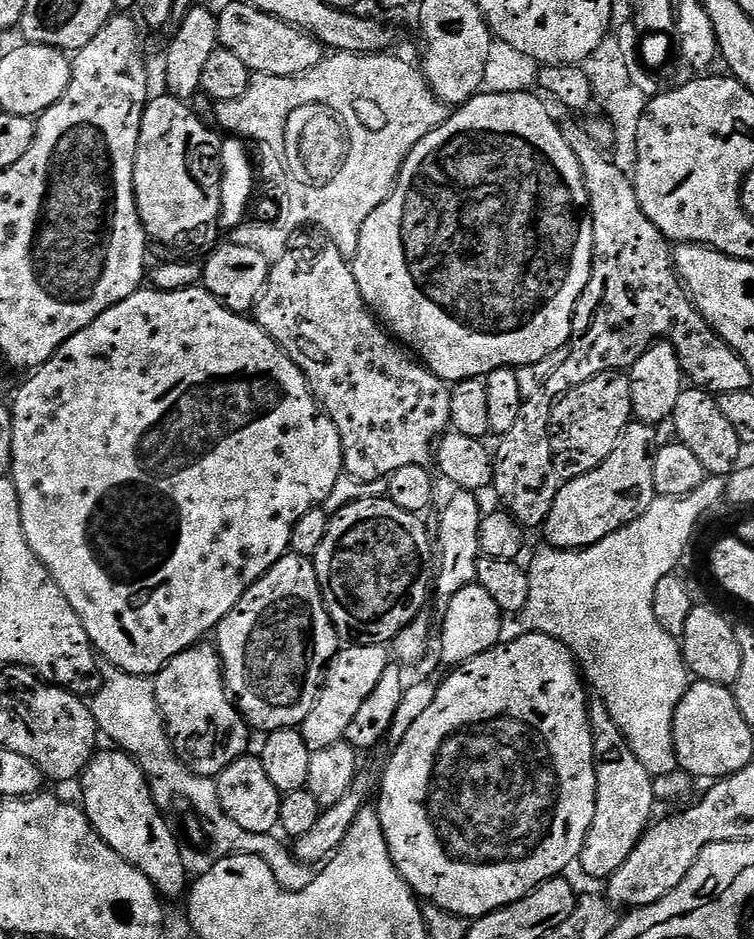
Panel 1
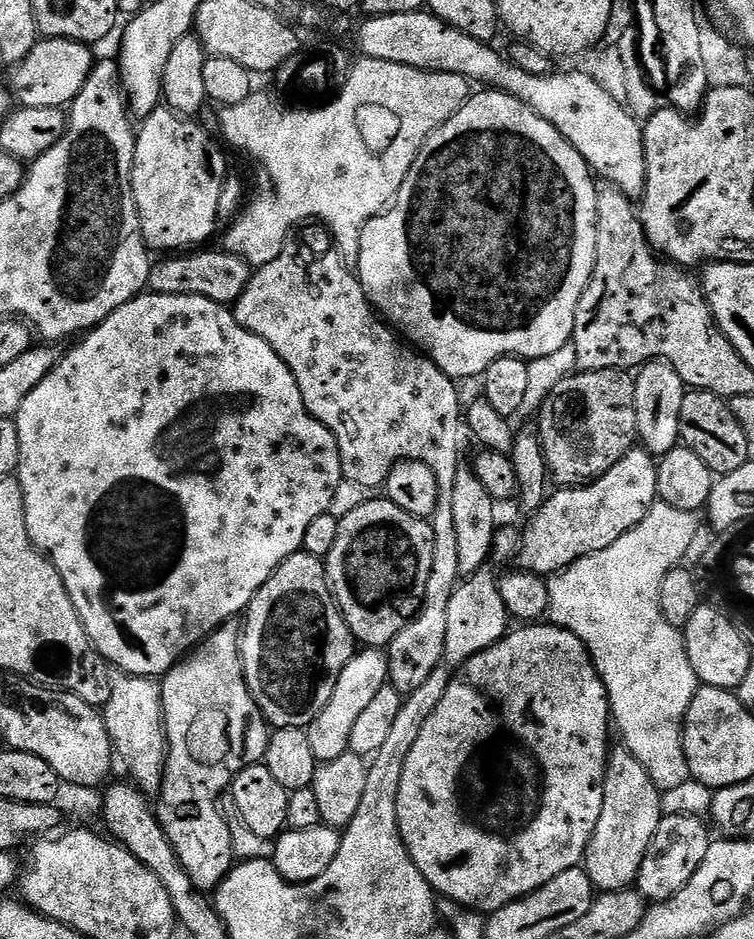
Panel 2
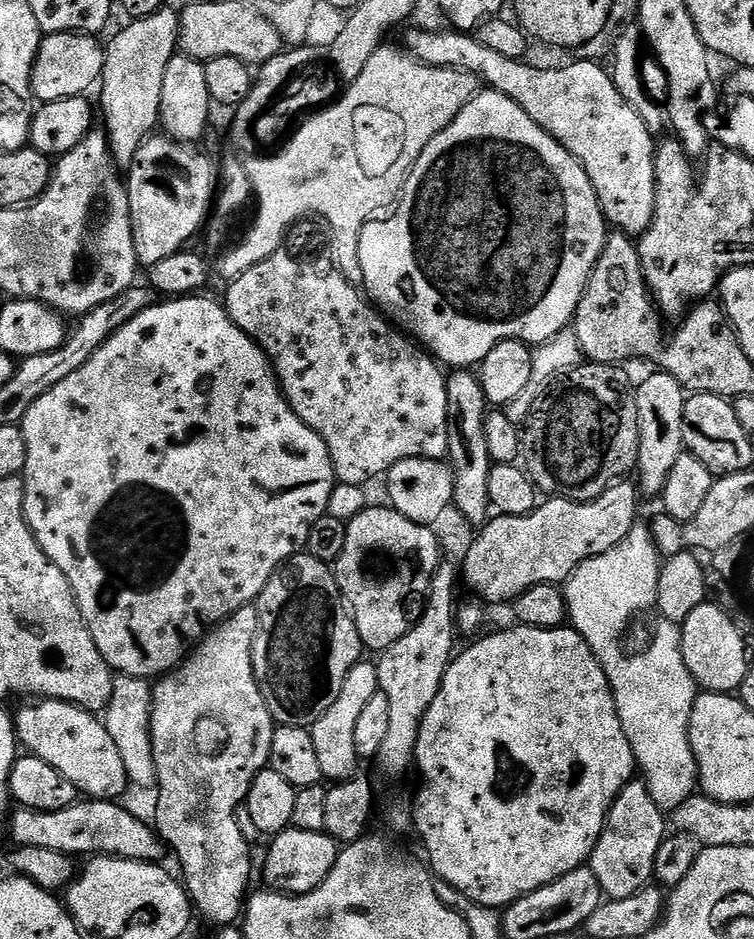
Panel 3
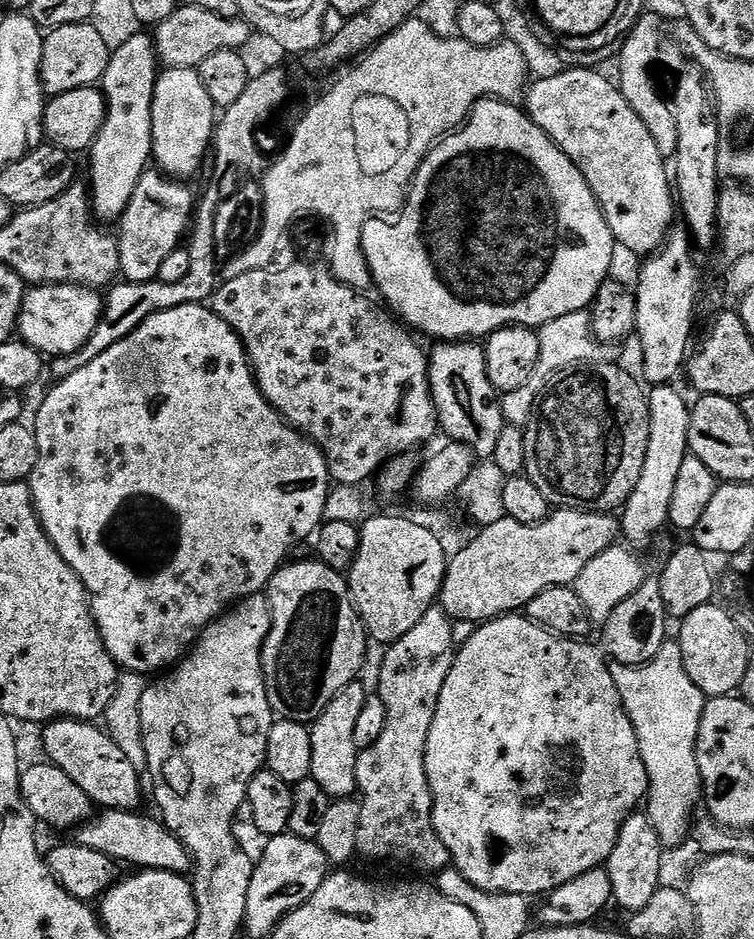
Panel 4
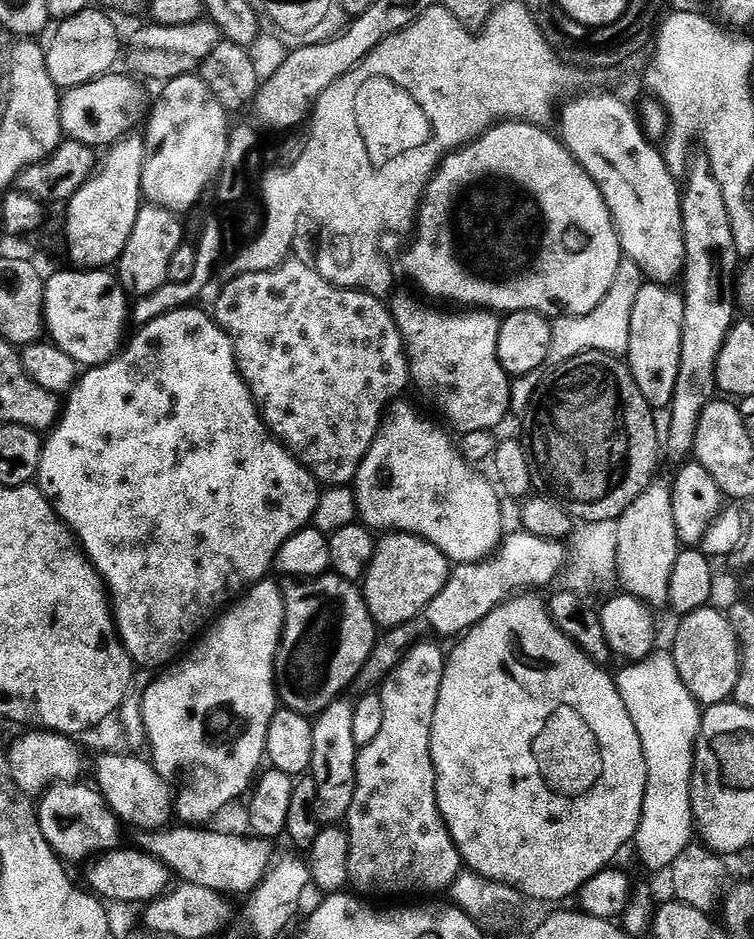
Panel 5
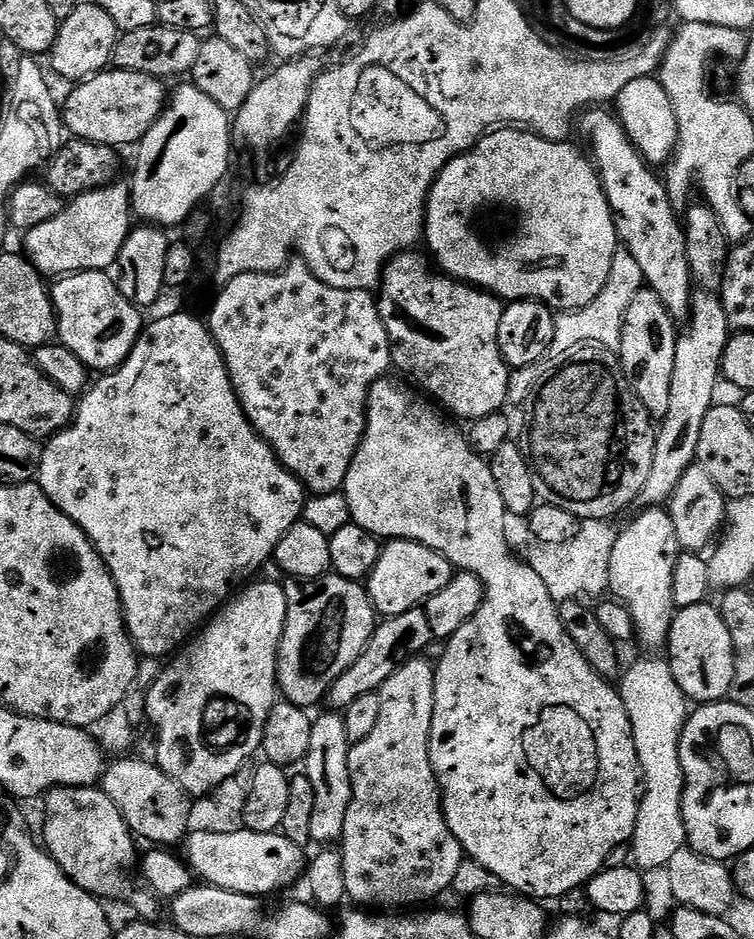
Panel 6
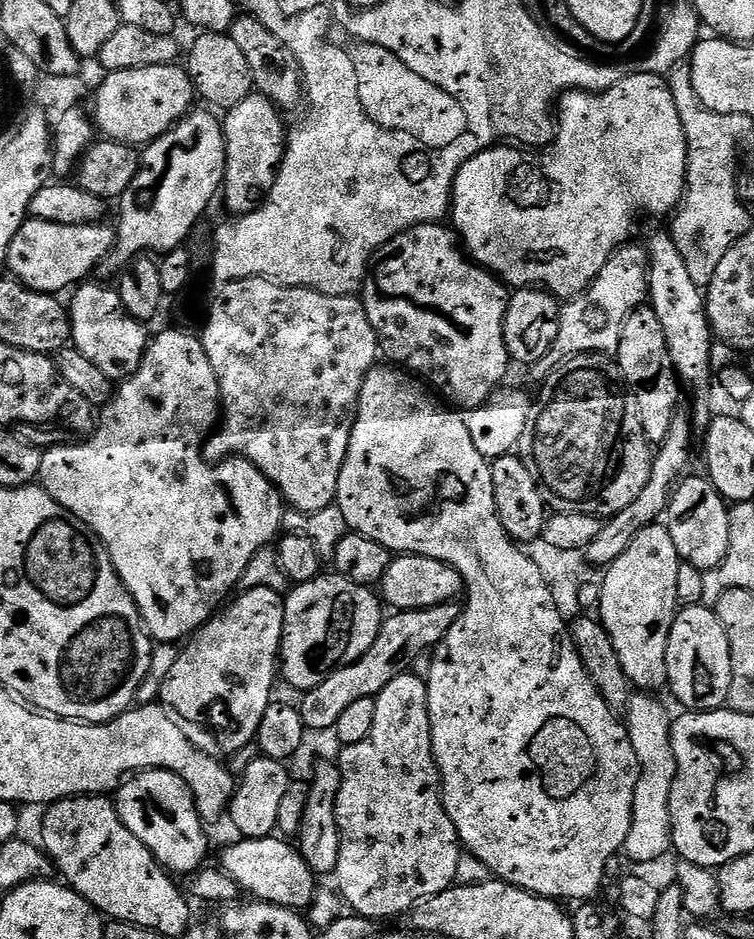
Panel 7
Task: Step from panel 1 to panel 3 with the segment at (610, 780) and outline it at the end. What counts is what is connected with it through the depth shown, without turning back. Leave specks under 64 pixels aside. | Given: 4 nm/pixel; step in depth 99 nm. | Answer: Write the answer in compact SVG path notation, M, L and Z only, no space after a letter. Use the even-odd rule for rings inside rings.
M633 779L632 783L627 784L624 789L620 791L618 798L610 806L608 817L604 823L604 829L590 857L590 867L594 878L598 878L601 893L603 893L608 900L630 898L653 883L656 874L658 850L662 846L666 835L664 824L666 828L665 813L660 811L658 805L654 802L654 798L650 798L650 790L644 784L643 779Z

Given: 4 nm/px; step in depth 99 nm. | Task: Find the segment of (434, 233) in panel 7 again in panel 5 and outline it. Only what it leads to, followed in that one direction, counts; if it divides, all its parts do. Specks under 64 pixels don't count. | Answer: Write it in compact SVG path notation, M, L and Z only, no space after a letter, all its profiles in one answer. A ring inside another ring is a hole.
M393 295L390 311L408 350L408 374L411 383L460 431L491 433L510 416L512 386L510 377L498 362L500 320L487 310L460 310L457 316L446 316L411 300L408 296Z

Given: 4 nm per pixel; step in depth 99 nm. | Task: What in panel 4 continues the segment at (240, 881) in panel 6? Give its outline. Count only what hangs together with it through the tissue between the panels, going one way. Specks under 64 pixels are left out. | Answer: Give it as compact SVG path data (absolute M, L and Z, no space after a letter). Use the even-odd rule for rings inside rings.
M104 810L99 814L101 815L100 817L97 815L91 822L85 822L75 829L75 843L82 846L90 846L121 865L133 864L133 869L136 870L184 874L193 867L194 861L189 856L186 846L159 819L153 818L151 820L148 816L139 816L141 813L136 810Z

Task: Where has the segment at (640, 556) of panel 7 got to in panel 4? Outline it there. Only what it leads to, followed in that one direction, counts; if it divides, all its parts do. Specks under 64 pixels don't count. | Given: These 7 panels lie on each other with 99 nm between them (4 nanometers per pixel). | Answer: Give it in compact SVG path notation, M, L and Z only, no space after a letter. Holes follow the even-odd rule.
M656 386L647 393L648 409L650 410L650 446L646 446L646 463L642 466L642 475L638 478L638 486L625 502L622 515L619 517L622 536L633 549L641 550L668 524L670 502L674 499L674 481L678 479L678 469L690 454L688 451L688 427L690 426L690 404L684 401L680 392L675 392L672 386Z

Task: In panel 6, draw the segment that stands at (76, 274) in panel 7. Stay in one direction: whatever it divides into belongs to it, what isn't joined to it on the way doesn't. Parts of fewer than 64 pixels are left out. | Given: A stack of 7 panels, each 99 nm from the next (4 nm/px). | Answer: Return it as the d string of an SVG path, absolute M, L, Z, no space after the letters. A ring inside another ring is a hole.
M113 182L105 188L96 188L92 192L83 192L71 202L65 203L62 214L58 218L50 218L50 222L42 222L42 226L34 226L29 232L23 233L23 251L28 261L38 269L45 278L72 276L75 272L103 272L115 265L118 254L126 242L129 232L134 227L132 198L127 183Z

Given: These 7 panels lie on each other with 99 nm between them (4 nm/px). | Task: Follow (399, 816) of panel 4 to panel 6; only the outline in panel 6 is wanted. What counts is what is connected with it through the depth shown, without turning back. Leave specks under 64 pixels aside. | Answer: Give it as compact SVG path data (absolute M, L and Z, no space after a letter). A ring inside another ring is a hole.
M413 658L404 663L403 666L396 671L393 676L386 678L386 682L380 688L380 701L382 702L382 711L378 713L378 723L374 725L374 731L370 734L370 738L366 738L362 742L351 745L348 750L348 765L350 766L350 778L352 779L352 797L350 798L350 810L346 810L346 826L344 827L344 839L342 841L342 855L344 857L344 877L346 878L346 890L348 891L347 899L353 900L353 905L359 906L364 910L388 910L384 908L404 908L400 910L408 910L411 904L424 904L427 900L432 900L435 896L440 896L445 891L446 893L451 889L454 882L454 874L458 874L458 866L466 859L464 855L464 847L458 842L458 838L454 838L454 834L450 830L450 826L444 817L444 810L442 801L440 799L440 783L436 781L436 771L432 768L432 749L430 747L432 742L432 719L434 718L434 690L436 689L436 670L433 661L424 660L428 658Z

